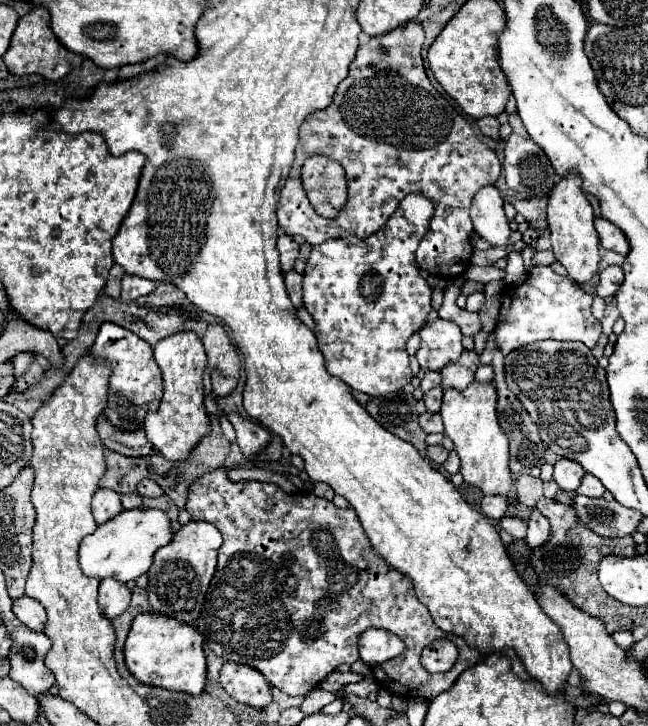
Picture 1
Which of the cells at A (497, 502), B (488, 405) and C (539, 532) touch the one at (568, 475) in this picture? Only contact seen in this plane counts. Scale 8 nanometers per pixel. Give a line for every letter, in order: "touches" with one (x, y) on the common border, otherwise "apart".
A: apart
B: apart
C: apart

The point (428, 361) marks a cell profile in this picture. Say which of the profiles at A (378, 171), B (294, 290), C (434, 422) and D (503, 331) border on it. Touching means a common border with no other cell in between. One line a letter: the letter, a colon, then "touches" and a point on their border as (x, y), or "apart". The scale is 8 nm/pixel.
A: apart
B: apart
C: apart
D: apart

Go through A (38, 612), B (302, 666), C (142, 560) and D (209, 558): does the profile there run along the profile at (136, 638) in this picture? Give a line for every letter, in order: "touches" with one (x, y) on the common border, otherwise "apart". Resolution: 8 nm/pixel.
A: apart
B: touches (199, 633)
C: apart
D: touches (172, 618)

